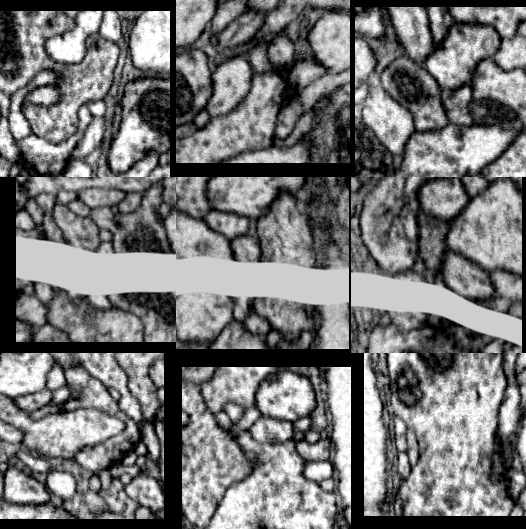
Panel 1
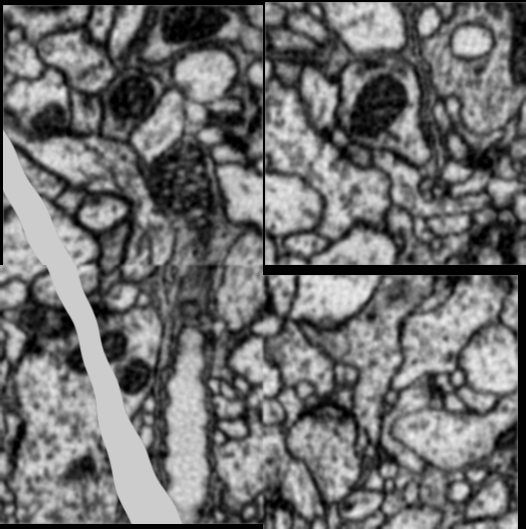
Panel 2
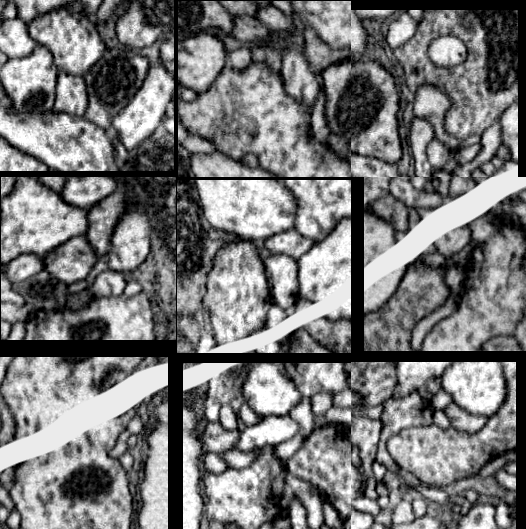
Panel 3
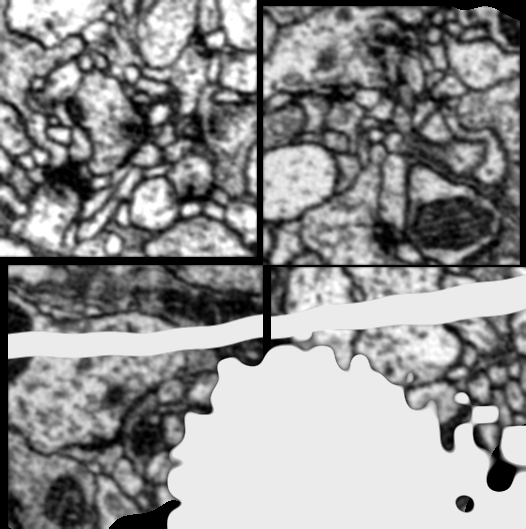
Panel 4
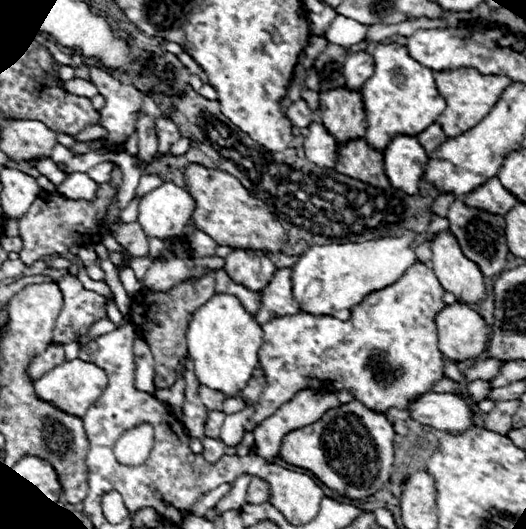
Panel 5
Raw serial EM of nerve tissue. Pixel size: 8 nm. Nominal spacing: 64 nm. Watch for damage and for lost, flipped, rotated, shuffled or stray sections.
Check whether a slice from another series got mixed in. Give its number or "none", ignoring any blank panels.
none

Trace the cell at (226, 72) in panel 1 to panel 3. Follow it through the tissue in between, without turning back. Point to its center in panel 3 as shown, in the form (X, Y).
(301, 82)

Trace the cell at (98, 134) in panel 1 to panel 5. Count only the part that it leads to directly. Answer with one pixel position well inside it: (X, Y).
(257, 492)

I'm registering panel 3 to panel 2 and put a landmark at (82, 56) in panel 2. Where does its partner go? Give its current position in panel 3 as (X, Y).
(69, 37)

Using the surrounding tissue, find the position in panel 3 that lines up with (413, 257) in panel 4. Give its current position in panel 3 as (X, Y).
(321, 113)

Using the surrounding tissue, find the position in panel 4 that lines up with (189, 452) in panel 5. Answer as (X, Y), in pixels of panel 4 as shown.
(366, 92)

